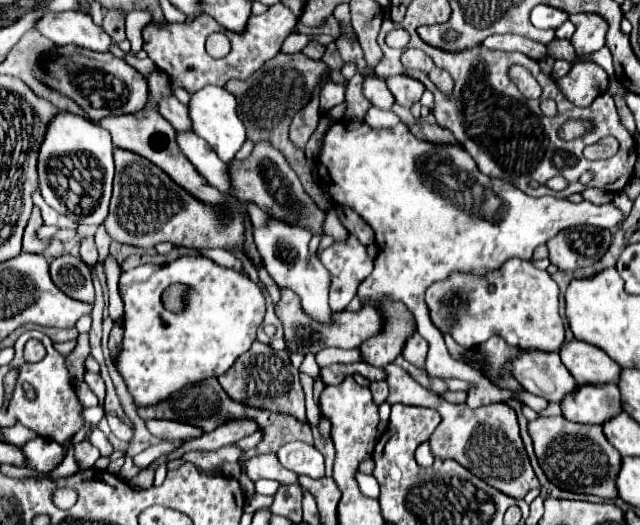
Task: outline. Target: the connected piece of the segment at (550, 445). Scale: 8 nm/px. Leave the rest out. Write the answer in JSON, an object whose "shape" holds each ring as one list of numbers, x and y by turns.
{"shape":[[549,416,529,422,529,434,539,466,555,486,569,492,595,494,605,500,619,498,615,484,621,468,621,454,609,444,601,426,575,424,565,420,565,416]]}

